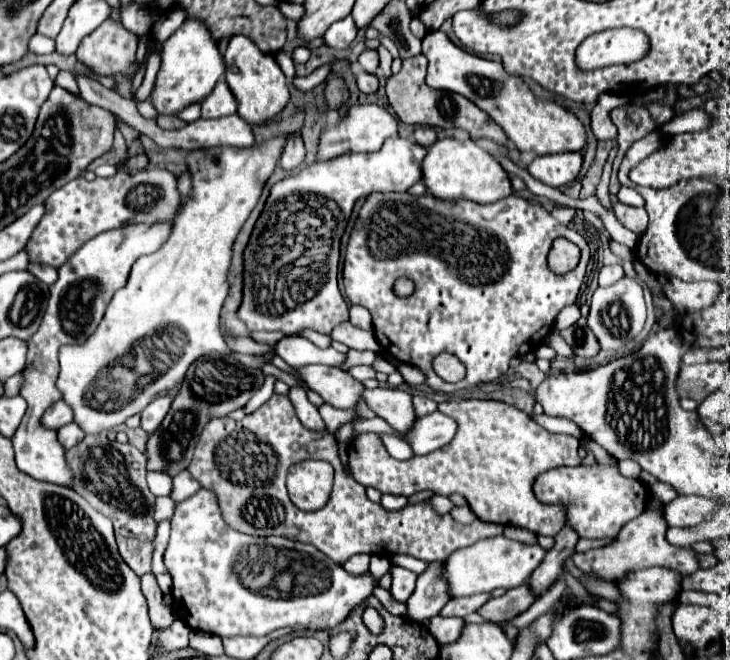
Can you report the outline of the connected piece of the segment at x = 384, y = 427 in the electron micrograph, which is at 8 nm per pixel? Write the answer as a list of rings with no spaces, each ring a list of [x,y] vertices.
[[[378,416],[364,420],[364,423],[354,423],[354,433],[352,433],[352,437],[354,437],[354,435],[360,435],[360,431],[392,434],[406,440],[404,433],[396,431],[384,419]]]

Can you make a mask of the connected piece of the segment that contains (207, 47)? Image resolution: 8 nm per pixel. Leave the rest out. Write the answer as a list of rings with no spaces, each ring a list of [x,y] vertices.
[[[186,19],[162,45],[162,67],[156,75],[156,83],[150,95],[154,109],[160,115],[176,115],[192,103],[204,101],[212,93],[216,81],[224,75],[226,65],[220,57],[218,43],[208,37],[206,27],[196,19]]]

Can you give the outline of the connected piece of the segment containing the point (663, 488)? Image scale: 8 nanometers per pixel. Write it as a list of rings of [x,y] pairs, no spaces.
[[[658,481],[658,483],[654,483],[650,489],[652,489],[654,497],[656,497],[658,501],[662,501],[664,505],[676,497],[676,491],[674,491],[670,485],[664,485],[664,483],[660,483],[660,481]]]

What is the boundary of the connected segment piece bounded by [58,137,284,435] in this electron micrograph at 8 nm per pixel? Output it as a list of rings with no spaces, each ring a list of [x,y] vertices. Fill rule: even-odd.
[[[276,137],[248,149],[202,149],[188,155],[188,171],[192,173],[192,199],[176,217],[168,241],[158,251],[144,255],[134,263],[126,287],[116,291],[104,319],[100,321],[98,329],[84,341],[84,345],[60,347],[58,389],[62,391],[62,399],[74,411],[74,423],[80,425],[84,433],[96,435],[122,425],[128,417],[140,413],[152,399],[176,389],[194,359],[212,351],[228,351],[218,327],[218,315],[228,295],[226,273],[232,259],[232,243],[250,211],[258,203],[262,187],[280,159],[282,147],[284,137]],[[132,337],[144,339],[138,341],[132,349]],[[132,387],[138,387],[140,393],[134,397],[134,401]]]

